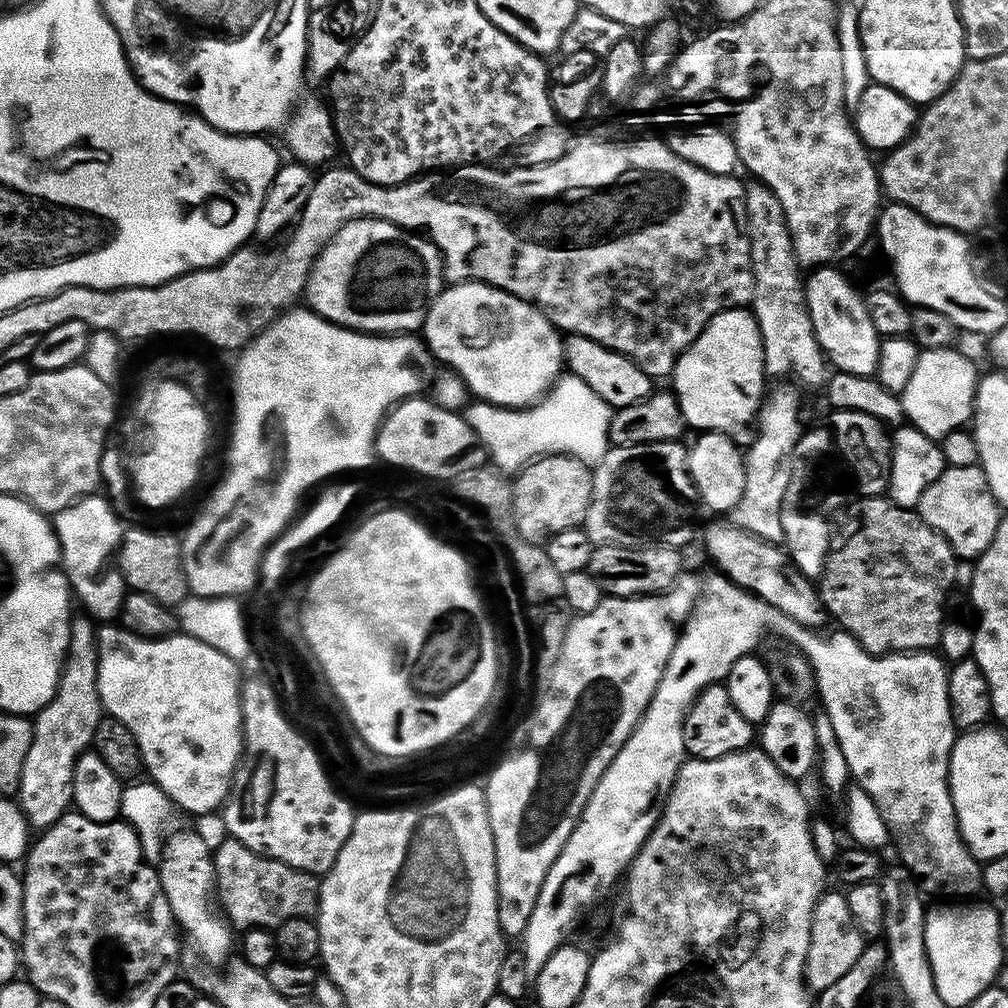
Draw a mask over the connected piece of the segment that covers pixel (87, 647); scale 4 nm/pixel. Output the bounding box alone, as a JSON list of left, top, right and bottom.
[18,614,102,830]

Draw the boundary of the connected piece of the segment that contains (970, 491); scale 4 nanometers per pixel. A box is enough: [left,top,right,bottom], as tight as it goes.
[927,463,1002,561]

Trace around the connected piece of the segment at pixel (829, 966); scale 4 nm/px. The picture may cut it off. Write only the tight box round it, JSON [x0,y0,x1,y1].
[804,891,866,990]

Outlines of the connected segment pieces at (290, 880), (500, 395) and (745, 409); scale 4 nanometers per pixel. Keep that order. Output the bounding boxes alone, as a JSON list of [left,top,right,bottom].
[[212,838,320,930],[422,280,564,408],[670,307,766,446]]

